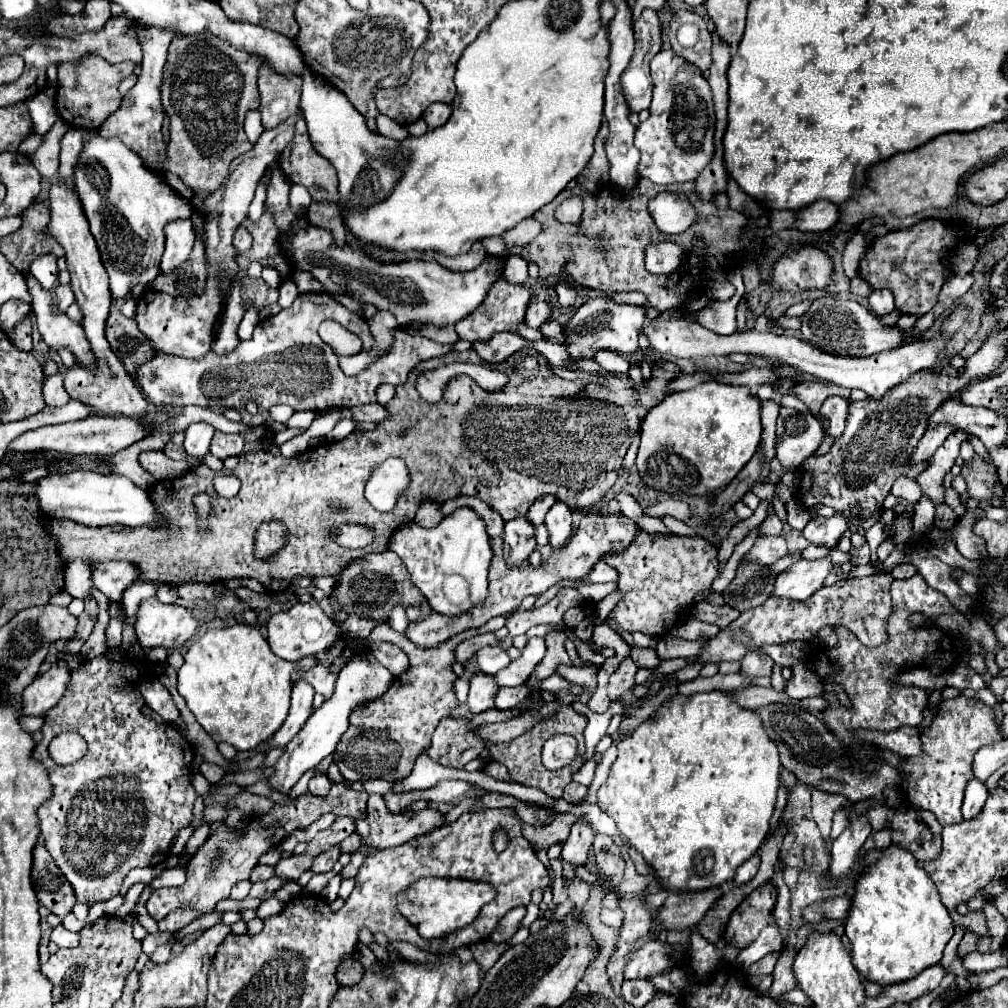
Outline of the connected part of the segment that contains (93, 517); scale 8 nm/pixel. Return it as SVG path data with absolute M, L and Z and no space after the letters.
M70 472L70 474L50 474L48 478L38 480L36 494L40 498L42 512L52 518L66 518L86 526L104 526L104 524L126 524L126 526L158 526L162 518L154 510L154 504L148 500L148 492L138 488L126 476L102 476L96 472Z

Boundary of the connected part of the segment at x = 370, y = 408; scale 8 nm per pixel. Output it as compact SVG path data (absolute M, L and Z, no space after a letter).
M366 404L366 406L354 406L352 420L354 422L382 422L386 418L386 408L382 404Z

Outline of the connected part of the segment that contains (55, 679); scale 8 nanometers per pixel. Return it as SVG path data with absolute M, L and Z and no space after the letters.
M52 666L48 672L38 674L36 680L22 692L24 714L40 716L58 704L70 684L70 670Z

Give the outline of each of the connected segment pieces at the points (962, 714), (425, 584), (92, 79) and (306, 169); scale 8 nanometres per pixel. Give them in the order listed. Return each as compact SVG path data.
M956 696L952 700L942 700L938 712L928 728L920 734L922 752L918 756L902 758L902 766L898 768L906 778L900 784L906 792L910 804L934 812L942 826L962 822L962 798L966 782L972 776L972 760L978 748L1002 740L1002 734L994 722L992 708L986 706L978 698Z
M458 508L434 528L419 528L414 522L406 524L392 534L388 548L400 556L412 582L438 614L460 616L478 606L488 594L486 576L492 560L490 538L484 522L470 508Z
M88 54L78 62L58 64L58 92L56 92L56 110L68 126L98 130L106 118L120 108L122 96L118 92L120 82L134 72L134 62L124 62L118 66L106 64L100 56Z
M304 118L294 124L294 138L282 152L280 168L292 184L302 184L312 194L314 202L338 202L338 180L336 174L322 156L318 156L308 138Z

